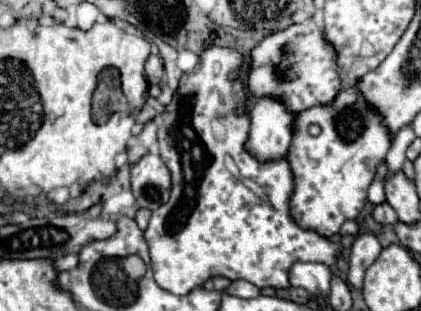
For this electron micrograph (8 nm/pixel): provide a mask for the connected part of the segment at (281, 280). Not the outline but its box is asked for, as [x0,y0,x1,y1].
[144,48,340,294]

